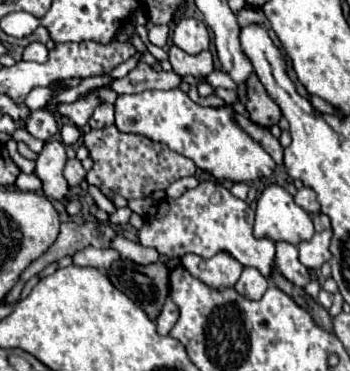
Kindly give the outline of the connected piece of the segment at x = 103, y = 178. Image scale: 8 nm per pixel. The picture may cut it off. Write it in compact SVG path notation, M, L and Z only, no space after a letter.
M114 124L102 130L90 130L84 134L84 146L90 152L90 158L94 160L92 170L86 176L86 182L96 186L106 198L112 196L124 196L126 200L134 198L150 198L158 190L166 190L172 182L194 176L196 164L170 150L162 142L154 142L142 134L126 134L120 132Z

